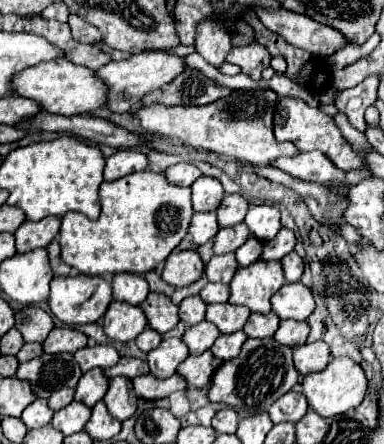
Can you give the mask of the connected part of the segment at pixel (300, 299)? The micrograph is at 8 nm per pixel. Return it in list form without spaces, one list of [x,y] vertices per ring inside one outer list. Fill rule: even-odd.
[[[302,282],[284,284],[272,296],[272,310],[280,316],[280,320],[284,320],[284,318],[306,320],[314,310],[312,292]]]

